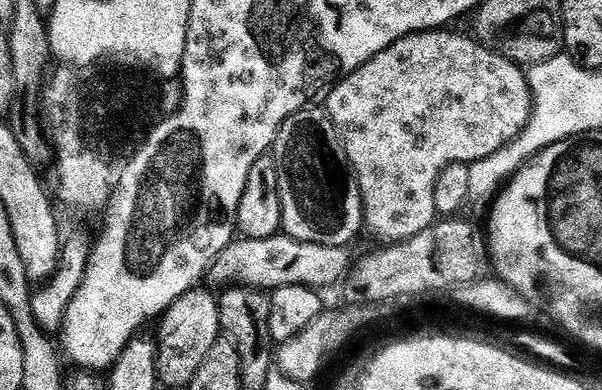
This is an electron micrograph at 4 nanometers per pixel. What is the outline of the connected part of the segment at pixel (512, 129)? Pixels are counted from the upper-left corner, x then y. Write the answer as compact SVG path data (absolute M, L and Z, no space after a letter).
M437 29L417 31L415 35L402 37L394 45L382 49L382 53L378 53L361 67L347 72L329 93L326 106L328 106L327 118L334 121L334 125L344 138L346 153L350 157L353 169L356 170L364 194L364 222L367 230L369 232L372 230L374 234L381 235L384 239L388 238L388 241L403 241L422 233L422 229L437 222L438 216L434 209L434 185L438 185L438 177L442 169L446 169L449 163L469 165L477 163L480 159L490 157L490 153L498 153L498 149L502 149L510 140L518 137L518 133L524 128L532 112L532 90L528 87L528 76L521 64L512 63L506 57L502 57L499 50L483 47L475 38L468 36L467 39L464 35L455 35L452 29Z

